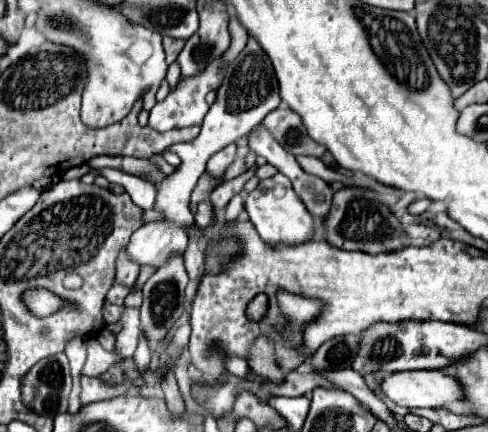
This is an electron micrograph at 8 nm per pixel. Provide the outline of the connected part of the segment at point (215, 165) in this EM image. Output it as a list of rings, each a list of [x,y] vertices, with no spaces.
[[[229,144],[225,146],[223,150],[219,150],[217,154],[213,154],[207,162],[207,174],[211,178],[223,178],[227,166],[233,162],[235,158],[235,150],[237,150],[237,144]]]

